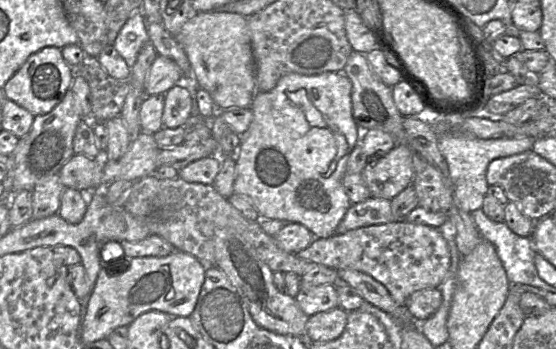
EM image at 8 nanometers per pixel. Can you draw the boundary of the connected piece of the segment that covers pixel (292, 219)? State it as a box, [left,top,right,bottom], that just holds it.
[234,72,362,238]

